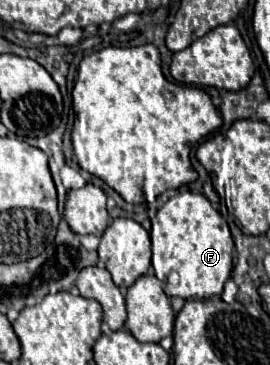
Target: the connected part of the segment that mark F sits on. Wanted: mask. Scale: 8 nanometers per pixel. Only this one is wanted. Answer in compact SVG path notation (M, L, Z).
M178 192L168 198L168 202L158 210L158 228L150 230L152 236L152 267L158 280L164 282L164 292L168 296L190 298L212 298L218 296L232 272L232 234L226 220L212 208L210 200L196 192Z

